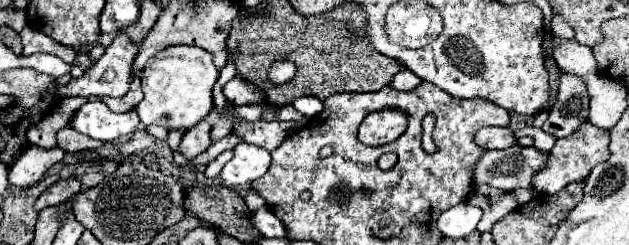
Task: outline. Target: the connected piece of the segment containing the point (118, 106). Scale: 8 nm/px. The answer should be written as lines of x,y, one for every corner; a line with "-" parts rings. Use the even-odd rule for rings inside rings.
138,73
132,78
132,82
130,82
130,90
128,90
122,98
108,98
108,96
102,96
100,102
104,102
112,112
128,112
128,110
132,110
134,106
138,106
143,97
141,74

